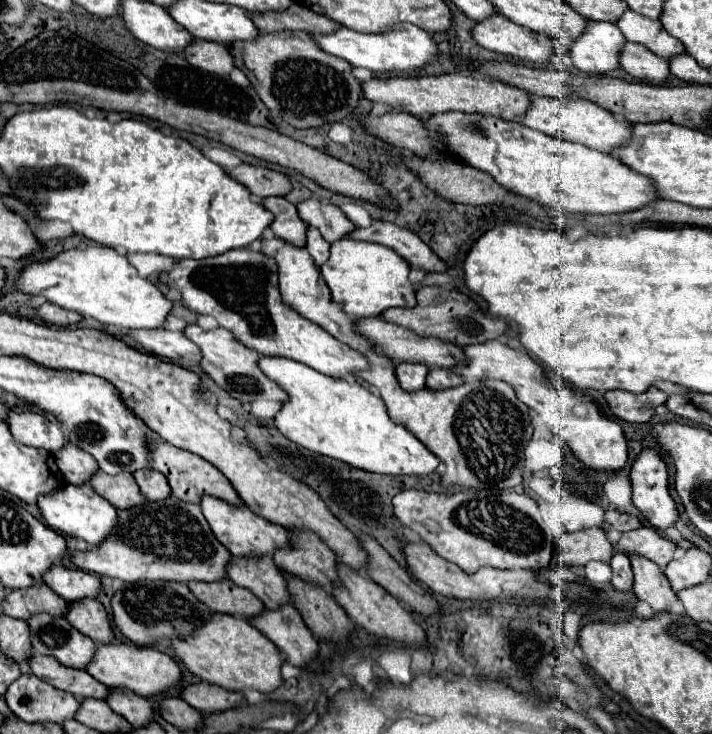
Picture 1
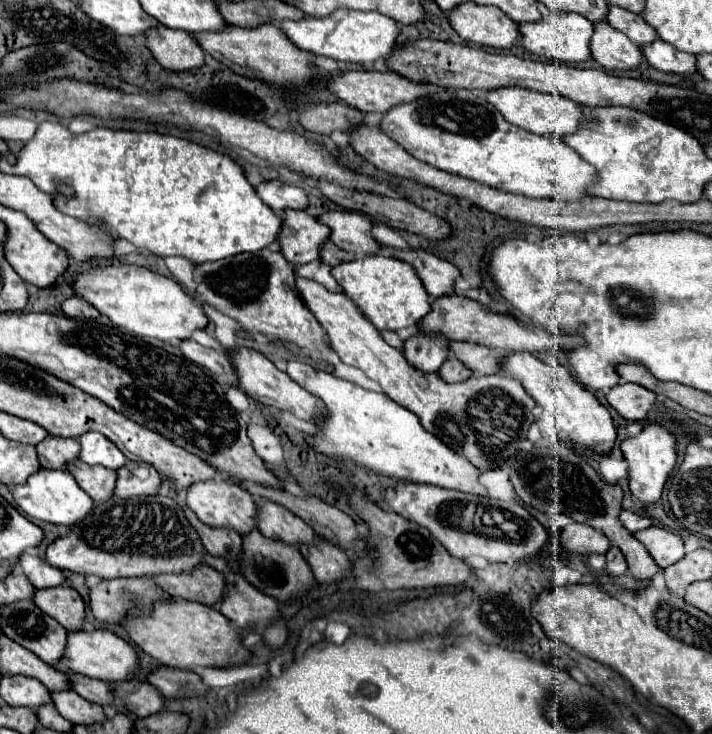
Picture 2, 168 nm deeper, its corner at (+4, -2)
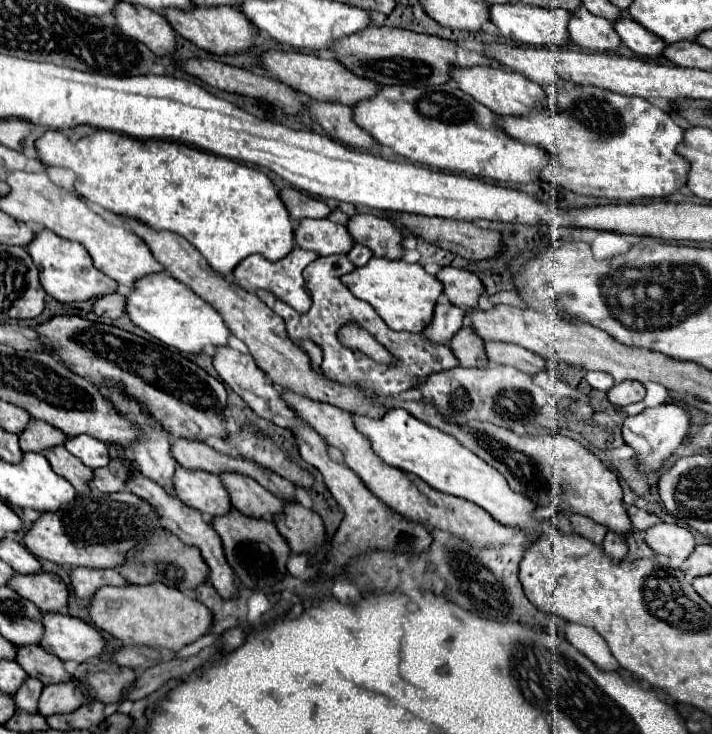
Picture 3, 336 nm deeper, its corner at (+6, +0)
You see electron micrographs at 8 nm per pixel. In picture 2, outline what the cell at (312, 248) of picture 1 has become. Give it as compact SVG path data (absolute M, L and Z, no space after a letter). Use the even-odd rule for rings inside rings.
M326 243L324 247L322 247L322 253L320 253L320 259L324 261L324 263L328 263L328 265L338 265L338 263L346 263L346 261L350 261L350 259L356 259L354 257L354 253L348 253L348 251L342 251L340 247L334 247L334 243Z

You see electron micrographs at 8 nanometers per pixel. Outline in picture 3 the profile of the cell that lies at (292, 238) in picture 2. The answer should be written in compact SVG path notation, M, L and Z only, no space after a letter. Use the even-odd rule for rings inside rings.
M300 219L294 229L294 243L300 249L314 251L318 255L346 253L354 241L348 237L344 225L332 223L330 219Z

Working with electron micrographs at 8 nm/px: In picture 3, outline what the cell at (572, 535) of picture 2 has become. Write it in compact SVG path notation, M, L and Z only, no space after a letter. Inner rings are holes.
M570 515L570 525L572 525L572 531L574 531L576 535L580 535L580 537L596 543L596 545L602 545L602 541L604 541L604 537L606 537L606 529L604 529L600 523L588 519L588 517Z

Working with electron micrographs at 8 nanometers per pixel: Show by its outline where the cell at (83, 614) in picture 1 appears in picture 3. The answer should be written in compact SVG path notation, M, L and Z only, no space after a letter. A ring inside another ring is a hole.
M54 573L16 575L10 581L10 587L24 599L38 605L44 613L60 613L68 605L68 587Z

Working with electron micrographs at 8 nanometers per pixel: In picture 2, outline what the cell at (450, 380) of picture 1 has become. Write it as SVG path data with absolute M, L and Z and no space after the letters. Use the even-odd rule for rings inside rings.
M450 355L450 357L446 359L446 363L440 367L440 375L442 375L442 379L448 381L448 383L458 383L458 381L462 381L462 379L472 377L472 371L470 371L468 367L464 367L460 359L454 359L454 355Z

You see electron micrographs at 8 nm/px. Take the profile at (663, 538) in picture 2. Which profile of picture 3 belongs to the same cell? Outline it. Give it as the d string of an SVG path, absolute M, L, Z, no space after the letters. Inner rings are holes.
M660 523L646 529L644 541L656 555L676 557L680 561L684 561L696 545L690 529L680 527L680 525L668 525L668 523Z

